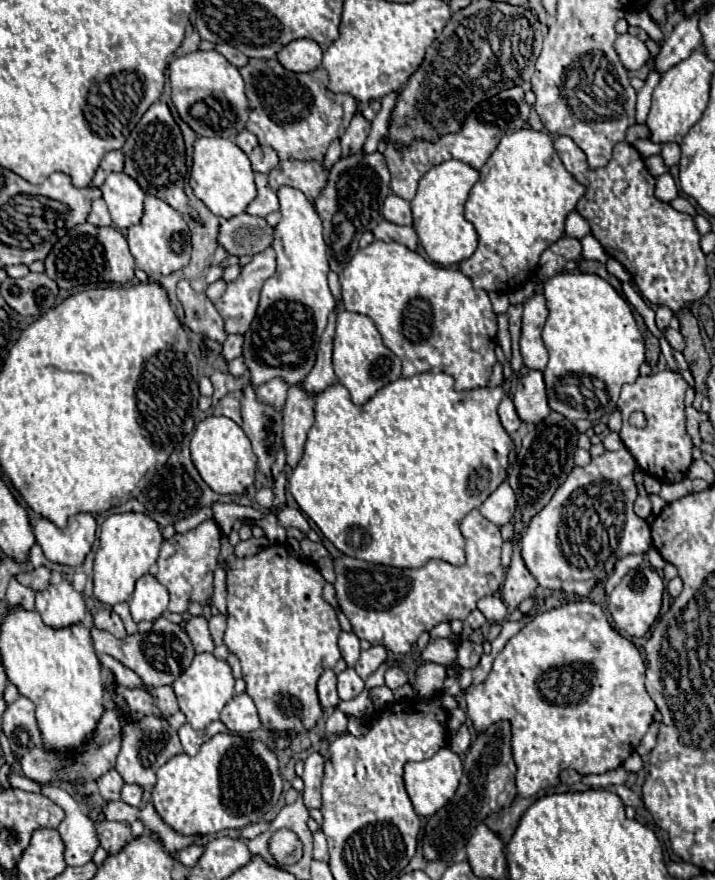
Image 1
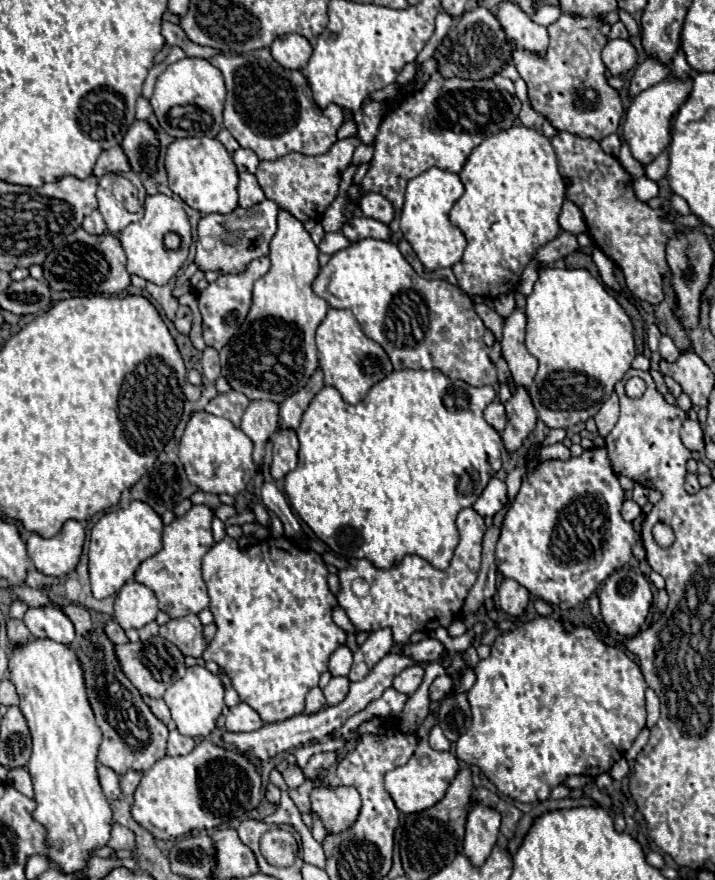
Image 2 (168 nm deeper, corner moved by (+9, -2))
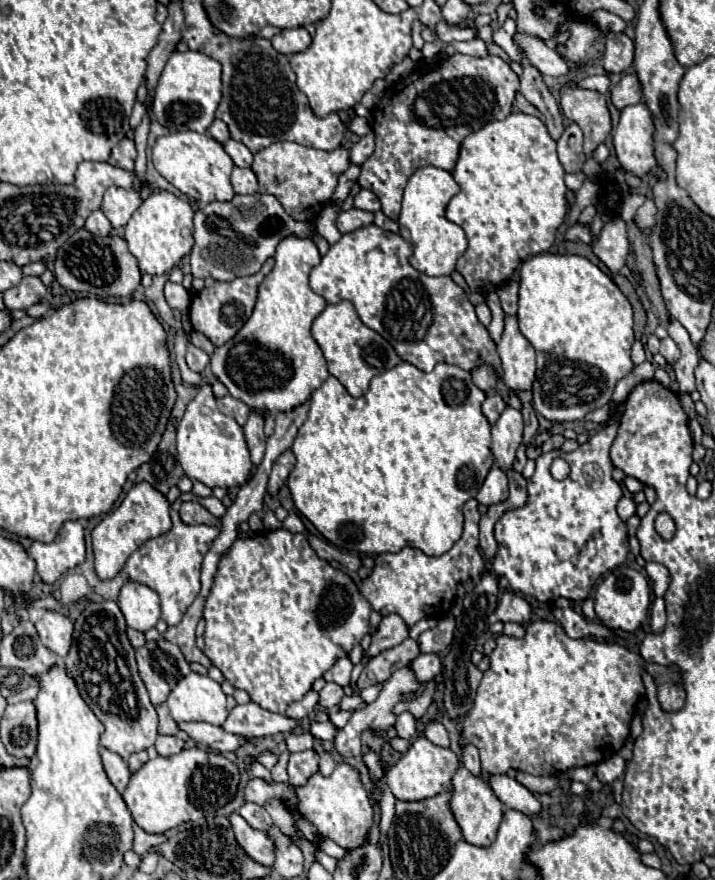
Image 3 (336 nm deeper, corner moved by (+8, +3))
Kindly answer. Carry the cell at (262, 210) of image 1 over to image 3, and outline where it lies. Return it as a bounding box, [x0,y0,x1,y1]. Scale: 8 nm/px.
[231,167,259,195]

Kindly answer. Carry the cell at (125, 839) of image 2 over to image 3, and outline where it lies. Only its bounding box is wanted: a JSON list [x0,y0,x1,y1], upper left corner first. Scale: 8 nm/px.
[133,823,165,855]

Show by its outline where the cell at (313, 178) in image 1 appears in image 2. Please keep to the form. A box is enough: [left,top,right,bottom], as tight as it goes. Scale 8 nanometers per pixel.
[256,138,360,222]

